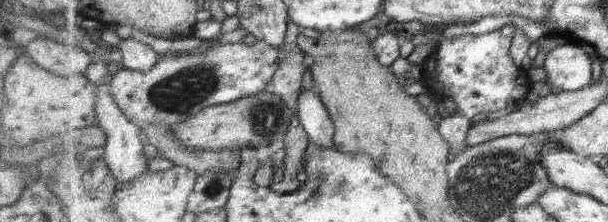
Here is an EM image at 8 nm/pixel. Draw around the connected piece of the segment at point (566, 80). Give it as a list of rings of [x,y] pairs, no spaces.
[[[576,44],[561,45],[546,58],[543,69],[548,84],[563,91],[578,91],[592,85],[592,57]]]

